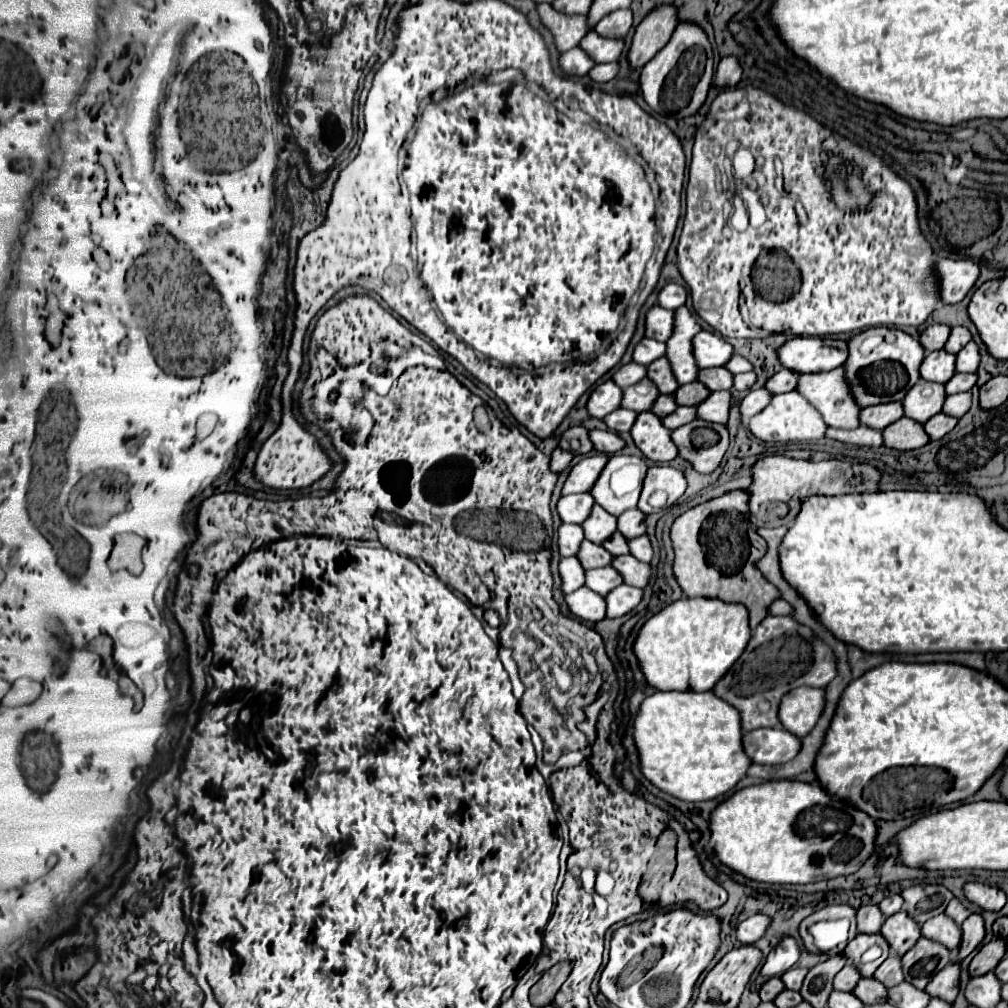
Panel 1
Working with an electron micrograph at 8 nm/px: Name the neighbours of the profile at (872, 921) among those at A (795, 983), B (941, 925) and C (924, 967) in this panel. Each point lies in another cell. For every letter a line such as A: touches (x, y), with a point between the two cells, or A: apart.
A: apart
B: apart
C: apart

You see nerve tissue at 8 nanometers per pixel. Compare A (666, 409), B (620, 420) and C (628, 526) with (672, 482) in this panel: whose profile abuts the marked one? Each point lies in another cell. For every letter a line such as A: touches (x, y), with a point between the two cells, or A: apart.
A: apart
B: apart
C: touches (642, 510)

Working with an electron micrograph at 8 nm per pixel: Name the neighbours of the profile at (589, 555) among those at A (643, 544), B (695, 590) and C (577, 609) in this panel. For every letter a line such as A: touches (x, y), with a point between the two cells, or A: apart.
A: apart
B: apart
C: apart

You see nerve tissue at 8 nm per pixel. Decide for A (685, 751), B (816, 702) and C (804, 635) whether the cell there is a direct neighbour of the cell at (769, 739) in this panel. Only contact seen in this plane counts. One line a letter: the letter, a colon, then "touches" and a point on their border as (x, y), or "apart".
A: touches (745, 750)
B: touches (790, 731)
C: touches (762, 727)

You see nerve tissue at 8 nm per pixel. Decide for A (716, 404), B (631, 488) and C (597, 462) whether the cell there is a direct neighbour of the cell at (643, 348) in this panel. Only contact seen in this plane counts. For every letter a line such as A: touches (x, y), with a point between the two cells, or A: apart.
A: apart
B: apart
C: apart

